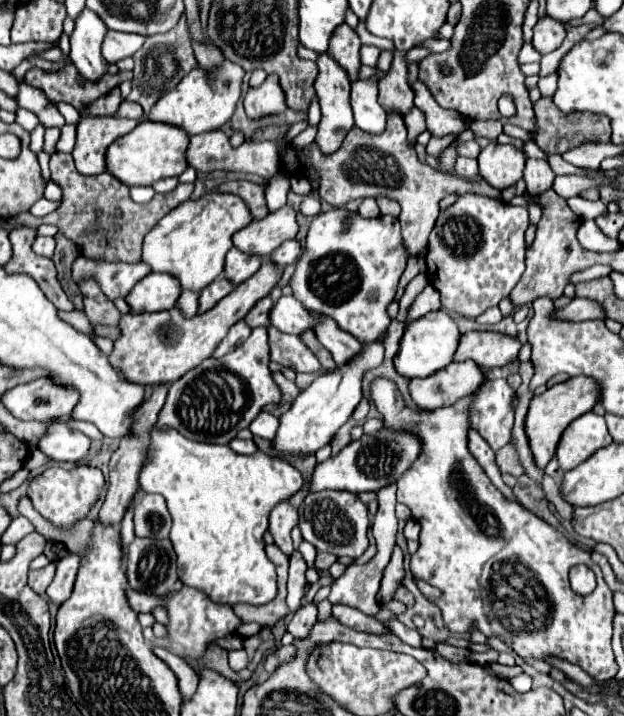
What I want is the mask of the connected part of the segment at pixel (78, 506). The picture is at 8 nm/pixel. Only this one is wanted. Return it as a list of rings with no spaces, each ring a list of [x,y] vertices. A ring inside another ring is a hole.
[[[78,466],[74,470],[62,468],[48,468],[40,476],[36,476],[28,486],[28,498],[32,500],[34,508],[52,524],[70,528],[76,520],[84,518],[94,502],[98,500],[98,492],[104,488],[104,476],[98,468]]]

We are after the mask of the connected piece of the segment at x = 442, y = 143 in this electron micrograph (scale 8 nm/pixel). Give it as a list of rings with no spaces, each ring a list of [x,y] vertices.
[[[432,136],[430,142],[428,142],[428,146],[426,146],[426,152],[436,158],[440,154],[440,150],[444,150],[450,144],[450,140],[454,140],[454,136],[440,136],[440,138]]]

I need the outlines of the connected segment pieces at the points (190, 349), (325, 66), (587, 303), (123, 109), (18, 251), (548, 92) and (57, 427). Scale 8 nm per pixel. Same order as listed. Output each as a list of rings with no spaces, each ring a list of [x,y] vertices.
[[[266,258],[262,268],[252,278],[238,284],[238,288],[234,288],[228,296],[224,296],[224,300],[220,300],[208,312],[186,318],[180,312],[180,308],[174,306],[172,310],[164,310],[164,312],[122,316],[118,324],[120,336],[114,340],[114,350],[108,354],[112,368],[120,370],[122,376],[134,384],[142,384],[142,386],[172,384],[174,380],[182,378],[190,368],[196,368],[202,360],[210,358],[214,354],[214,348],[230,330],[230,326],[242,320],[260,298],[268,296],[272,288],[276,288],[280,276],[282,270],[276,268]]]
[[[320,54],[318,60],[318,78],[316,78],[316,94],[322,110],[322,120],[318,124],[318,134],[316,134],[316,144],[322,154],[332,154],[342,146],[342,140],[346,138],[346,132],[354,126],[354,116],[352,116],[352,106],[350,106],[350,82],[342,66],[338,66],[328,54]]]
[[[574,298],[568,306],[564,308],[554,308],[554,316],[558,316],[558,320],[592,320],[592,318],[602,318],[602,308],[586,298]]]
[[[124,100],[114,116],[118,116],[118,118],[134,118],[134,120],[140,120],[142,108],[140,108],[140,104],[134,104],[134,102],[126,102],[126,100]]]
[[[16,228],[12,232],[14,254],[12,254],[10,262],[4,266],[6,272],[28,274],[58,310],[66,310],[66,312],[74,310],[72,302],[68,300],[68,296],[64,294],[64,290],[56,278],[54,262],[50,258],[38,256],[32,252],[30,244],[34,242],[34,238],[36,238],[36,230],[32,230],[32,228]]]
[[[550,74],[546,78],[540,78],[538,86],[540,86],[542,96],[554,96],[554,92],[556,92],[556,80],[558,80],[556,74]]]
[[[54,422],[38,440],[38,448],[52,460],[76,462],[88,454],[90,438],[78,430],[70,430],[64,422]]]

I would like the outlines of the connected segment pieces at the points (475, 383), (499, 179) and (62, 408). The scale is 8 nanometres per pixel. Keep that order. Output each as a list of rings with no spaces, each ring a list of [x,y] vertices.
[[[464,360],[452,362],[432,376],[414,378],[410,382],[410,394],[418,408],[436,410],[470,396],[482,382],[484,372],[478,368],[478,364]]]
[[[490,142],[478,156],[482,178],[494,188],[514,186],[522,178],[526,156],[512,144]]]
[[[36,378],[6,392],[2,404],[18,420],[46,422],[70,414],[78,404],[78,390],[64,388],[52,378]]]

